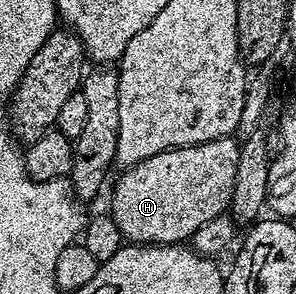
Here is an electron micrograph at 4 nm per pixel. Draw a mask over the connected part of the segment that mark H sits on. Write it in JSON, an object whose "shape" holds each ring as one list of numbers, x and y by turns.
{"shape":[[236,136,168,149,128,166,113,185,111,215,126,242,138,245,180,245,233,204,235,167,241,146]]}

